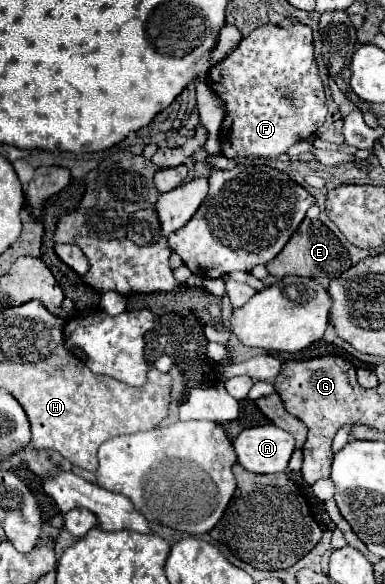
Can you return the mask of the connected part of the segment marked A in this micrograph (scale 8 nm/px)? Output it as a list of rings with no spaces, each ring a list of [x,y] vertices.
[[[276,425],[244,429],[234,439],[238,463],[252,473],[280,473],[288,467],[294,451],[294,437]]]

